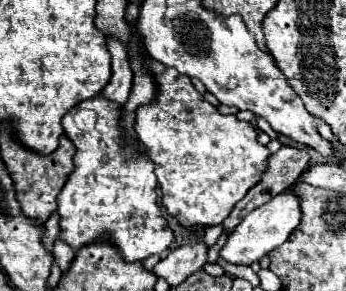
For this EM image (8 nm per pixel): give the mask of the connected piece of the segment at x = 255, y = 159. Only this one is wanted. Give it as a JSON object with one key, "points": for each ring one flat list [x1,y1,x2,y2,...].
{"points":[[148,56,144,62,156,78,158,94,154,102,136,110,134,128,146,156,156,164,154,174,162,190,162,204,186,228,222,224,234,204,260,182,272,154,258,144,258,132,250,122,220,114,196,92,188,76]]}

